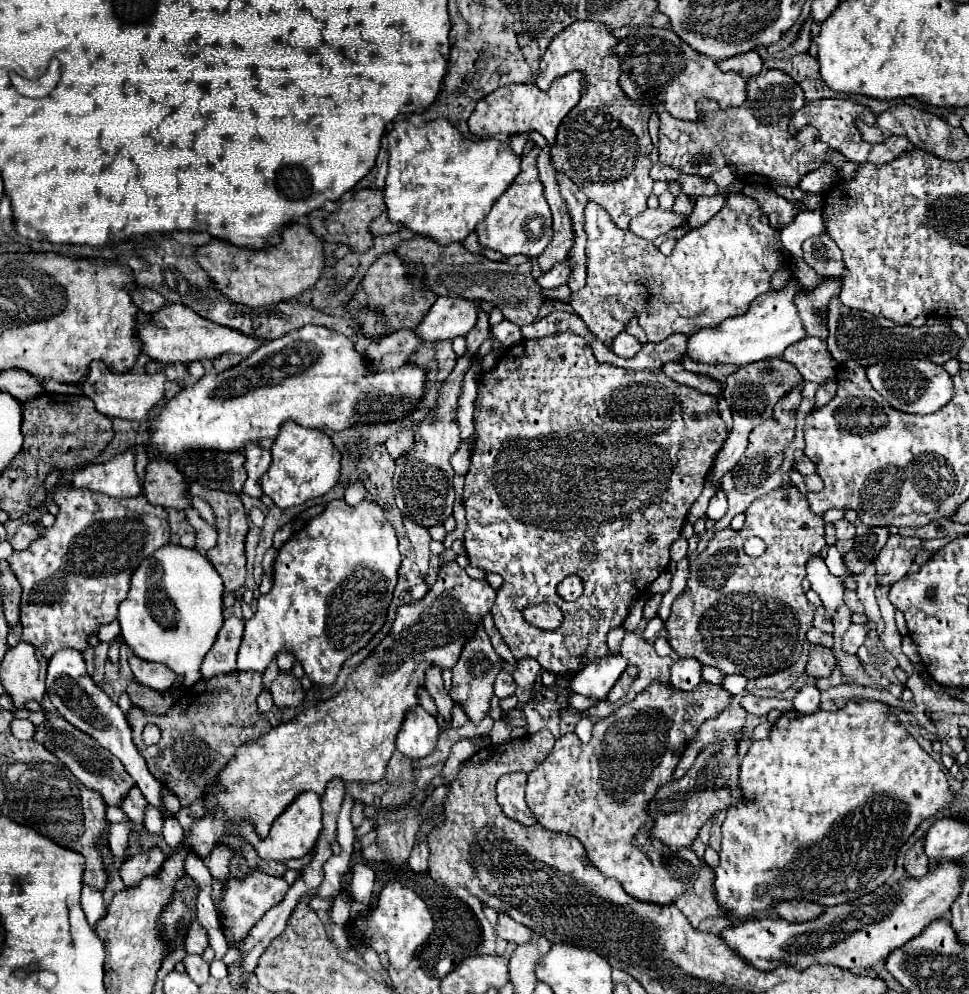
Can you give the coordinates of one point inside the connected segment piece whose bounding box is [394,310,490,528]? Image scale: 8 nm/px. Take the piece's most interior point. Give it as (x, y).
(423, 479)

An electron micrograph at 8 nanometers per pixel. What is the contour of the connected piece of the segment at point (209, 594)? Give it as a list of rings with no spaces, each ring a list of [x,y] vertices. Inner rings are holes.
[[[166,544],[156,554],[140,562],[136,574],[132,574],[132,584],[128,598],[118,606],[118,624],[122,628],[122,638],[130,646],[130,650],[148,662],[160,662],[172,668],[184,686],[192,686],[200,676],[200,662],[206,652],[212,648],[220,628],[222,628],[222,578],[216,568],[192,548],[184,548],[180,544]]]

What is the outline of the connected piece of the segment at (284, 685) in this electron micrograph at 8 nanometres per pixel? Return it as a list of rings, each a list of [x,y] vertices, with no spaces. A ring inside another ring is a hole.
[[[292,670],[288,672],[280,672],[276,676],[276,680],[270,686],[272,692],[272,700],[278,708],[286,708],[286,706],[298,706],[304,700],[304,690],[300,680],[294,678]]]

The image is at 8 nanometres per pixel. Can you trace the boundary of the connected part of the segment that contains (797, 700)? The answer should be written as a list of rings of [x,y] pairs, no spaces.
[[[806,684],[802,690],[796,692],[796,696],[792,700],[794,710],[800,712],[800,714],[816,712],[818,704],[820,704],[820,690],[818,690],[816,684]]]

